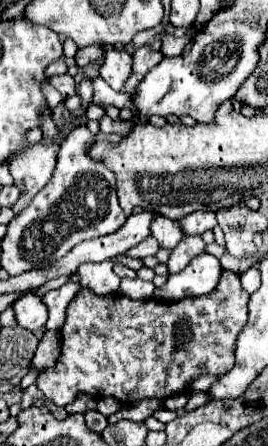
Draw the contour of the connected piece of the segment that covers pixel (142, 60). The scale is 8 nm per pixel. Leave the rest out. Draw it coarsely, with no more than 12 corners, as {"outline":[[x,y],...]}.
{"outline":[[149,45],[133,53],[133,73],[125,93],[135,95],[143,77],[161,63],[163,55]]}

